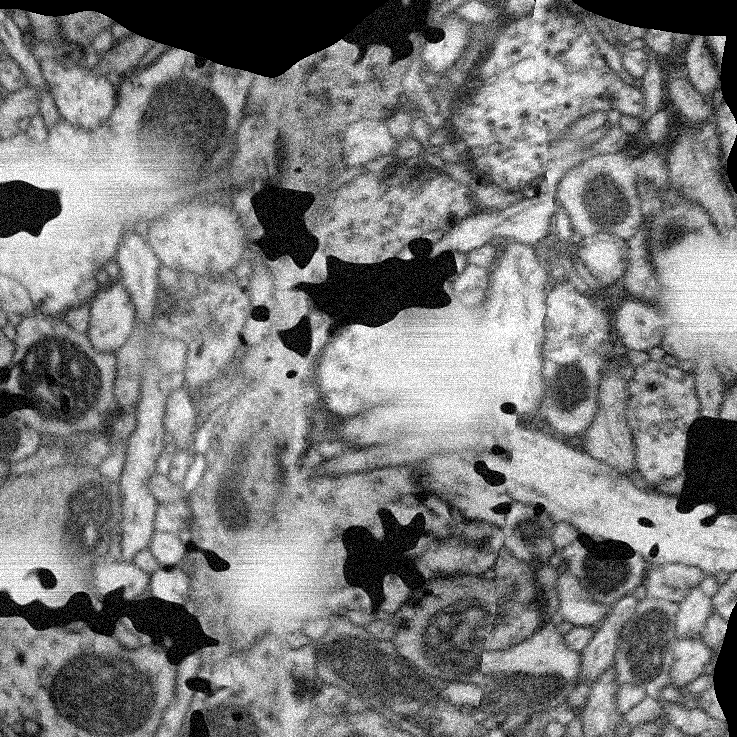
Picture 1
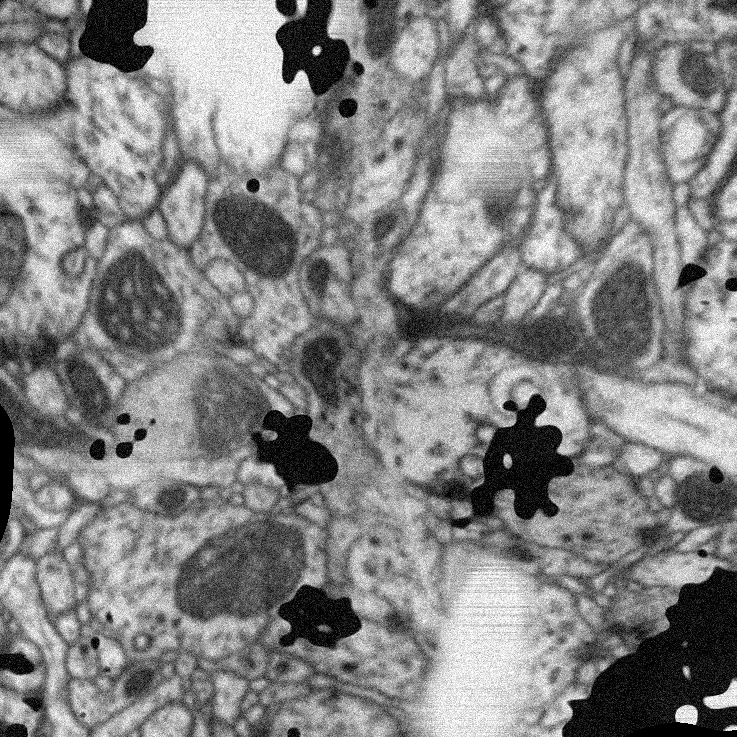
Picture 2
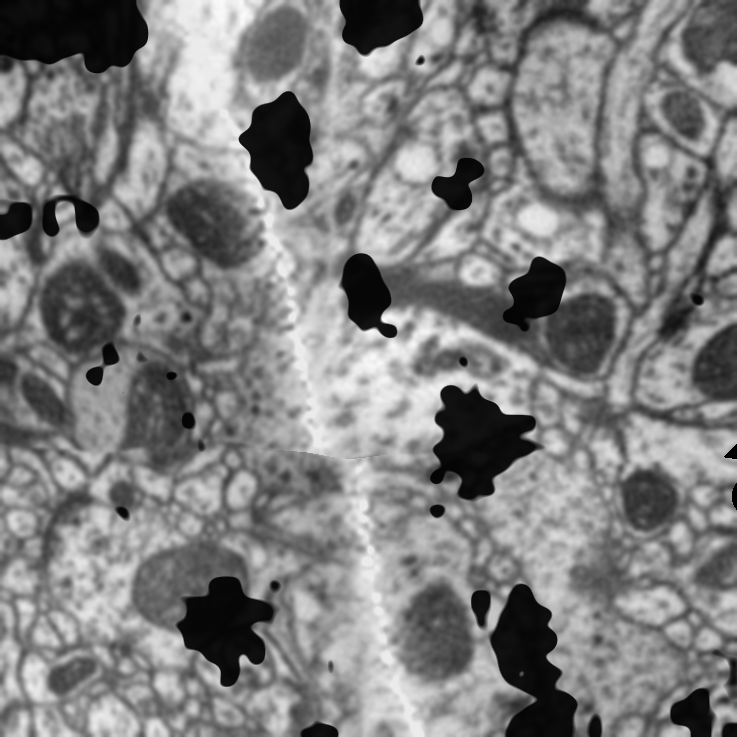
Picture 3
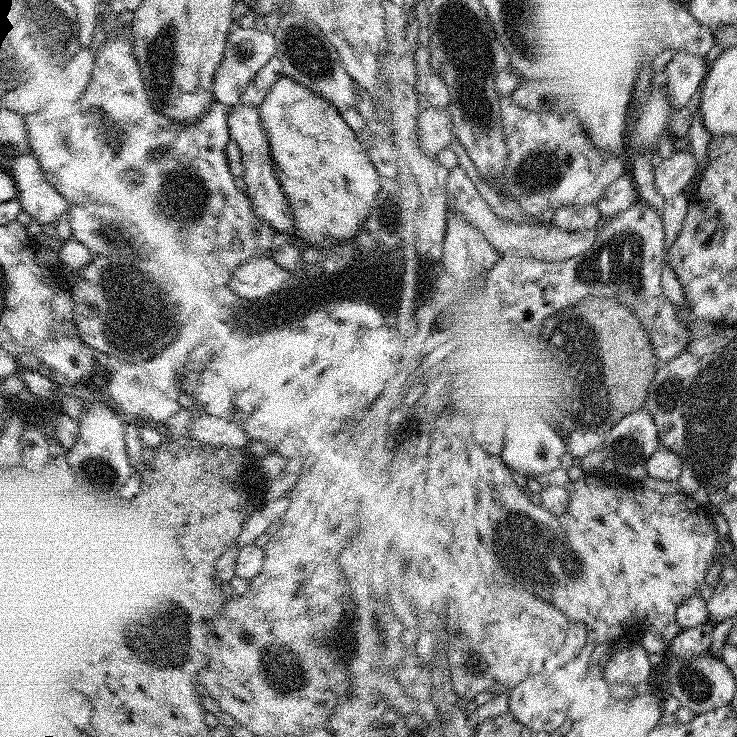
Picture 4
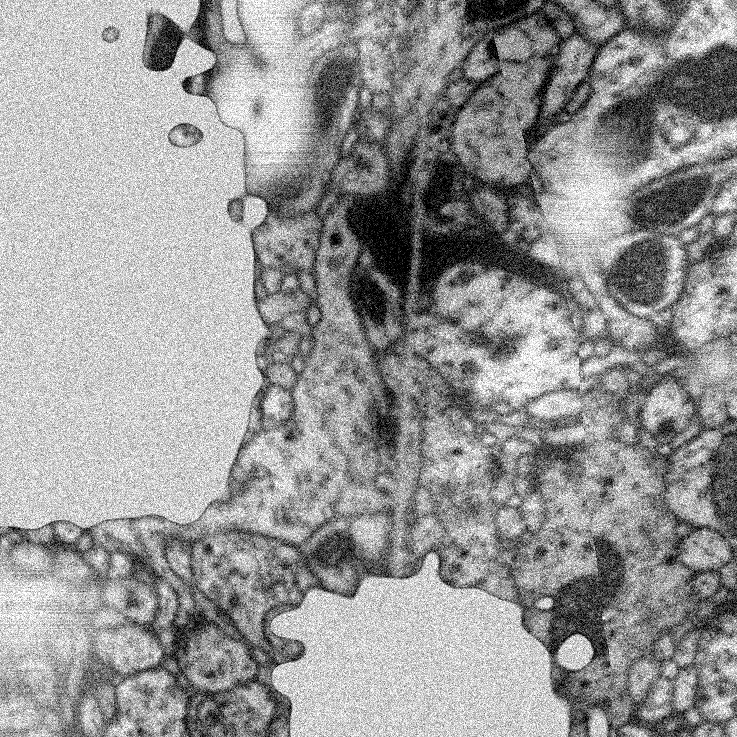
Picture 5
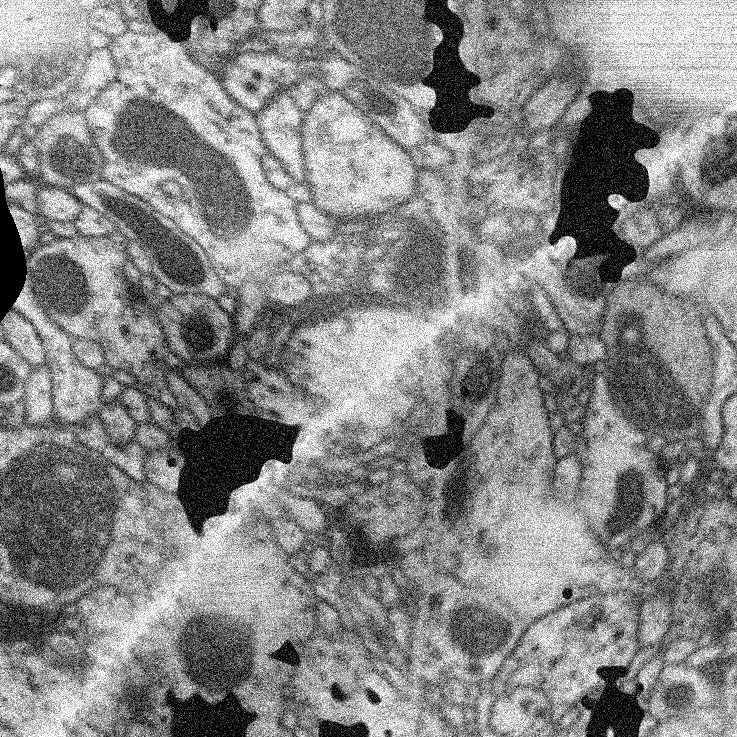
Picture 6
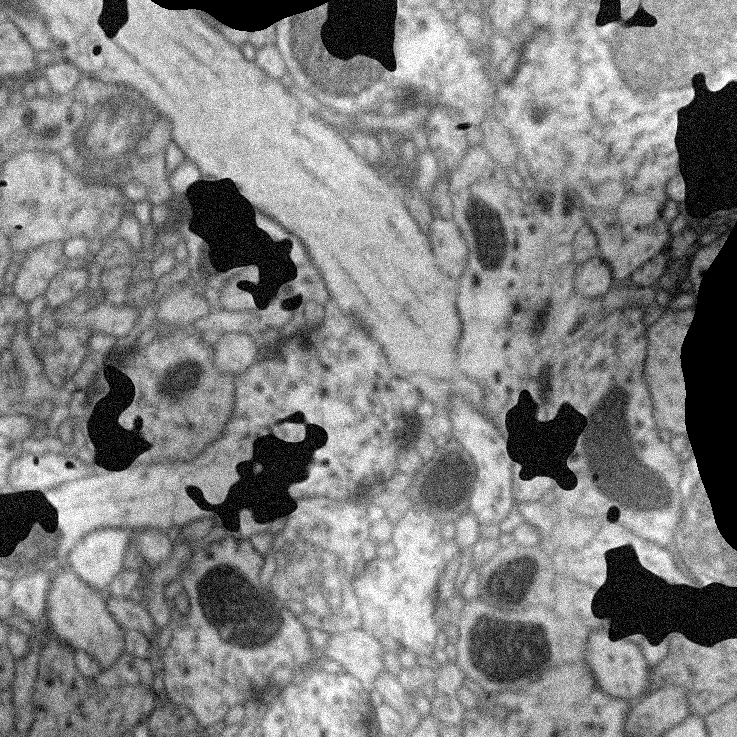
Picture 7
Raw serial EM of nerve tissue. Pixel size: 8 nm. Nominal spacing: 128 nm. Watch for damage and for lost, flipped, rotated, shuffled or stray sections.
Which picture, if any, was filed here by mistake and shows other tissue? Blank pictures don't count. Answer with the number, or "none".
7

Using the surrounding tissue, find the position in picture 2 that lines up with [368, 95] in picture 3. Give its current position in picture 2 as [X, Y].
[398, 103]

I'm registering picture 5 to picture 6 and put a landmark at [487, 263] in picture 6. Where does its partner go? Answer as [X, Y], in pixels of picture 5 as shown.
[388, 213]

